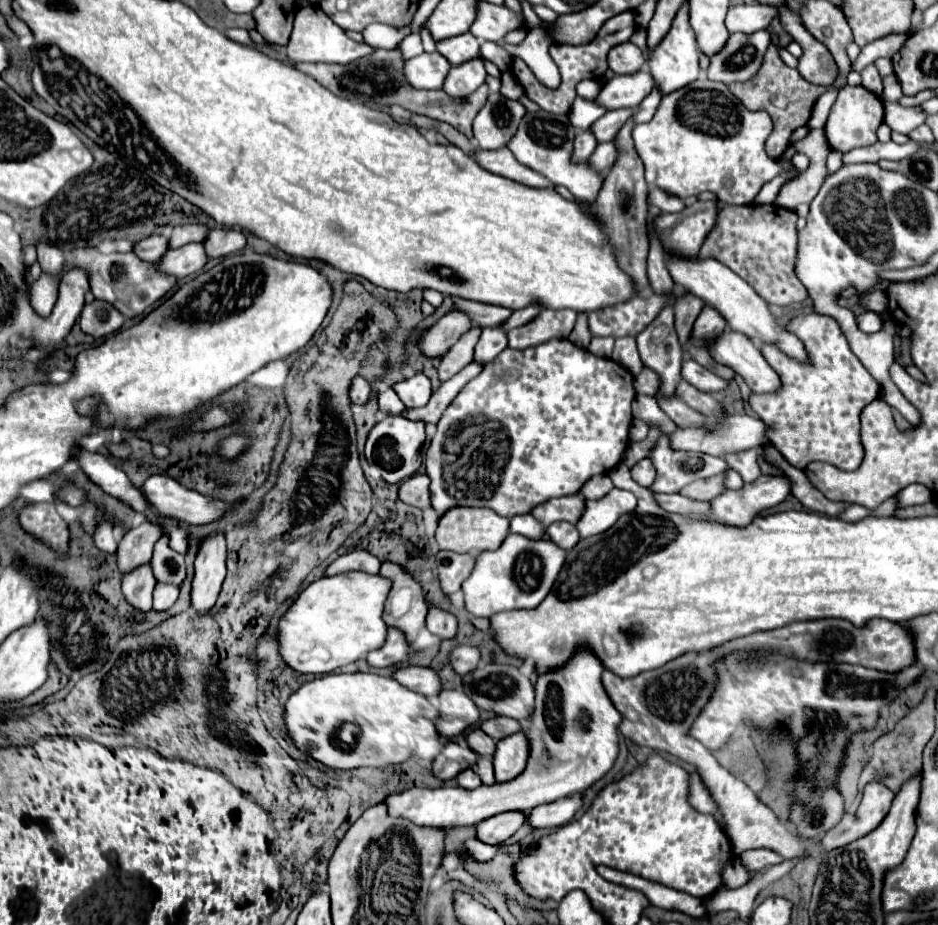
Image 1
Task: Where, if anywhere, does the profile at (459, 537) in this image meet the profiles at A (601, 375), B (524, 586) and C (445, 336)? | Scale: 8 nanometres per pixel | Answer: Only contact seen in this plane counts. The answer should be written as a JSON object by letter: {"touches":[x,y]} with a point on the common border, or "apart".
{"A":{"touches":[477,506]},"B":{"touches":[495,548]},"C":"apart"}

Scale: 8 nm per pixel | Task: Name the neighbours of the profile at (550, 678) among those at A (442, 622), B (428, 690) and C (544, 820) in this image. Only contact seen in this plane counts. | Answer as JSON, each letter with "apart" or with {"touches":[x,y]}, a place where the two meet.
{"A":"apart","B":"apart","C":{"touches":[550,802]}}

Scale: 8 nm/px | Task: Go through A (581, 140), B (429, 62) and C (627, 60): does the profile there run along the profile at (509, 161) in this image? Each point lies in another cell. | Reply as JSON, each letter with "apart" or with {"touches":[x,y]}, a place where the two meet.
{"A":"apart","B":"apart","C":"apart"}

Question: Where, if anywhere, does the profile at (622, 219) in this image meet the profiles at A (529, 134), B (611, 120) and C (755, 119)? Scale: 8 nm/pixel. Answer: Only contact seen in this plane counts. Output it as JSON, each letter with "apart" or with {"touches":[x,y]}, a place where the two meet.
{"A":{"touches":[600,189]},"B":{"touches":[621,125]},"C":{"touches":[639,157]}}

